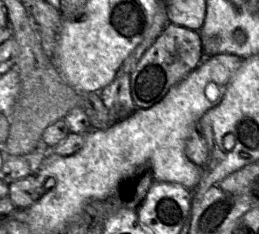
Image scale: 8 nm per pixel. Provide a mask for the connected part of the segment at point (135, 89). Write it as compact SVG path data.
M168 24L154 43L144 52L130 74L130 92L137 109L159 103L169 90L192 72L202 61L199 32L175 24Z

